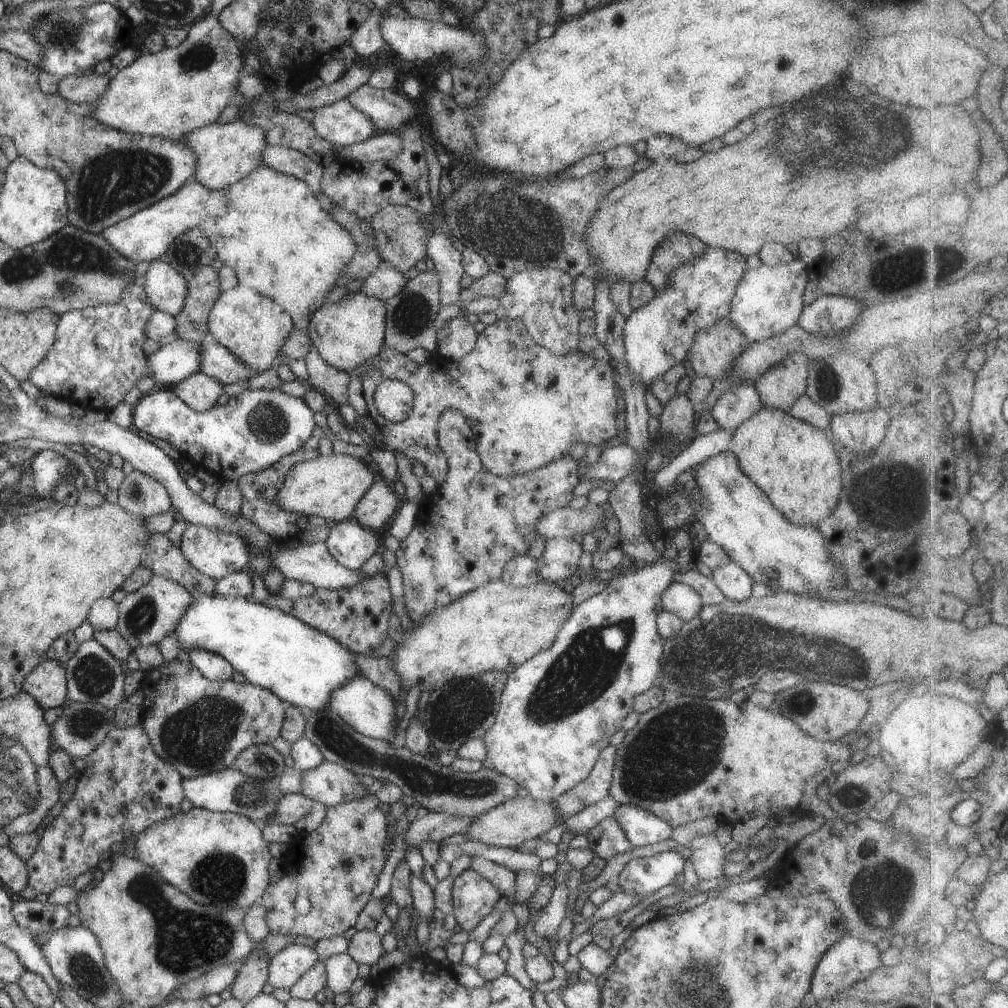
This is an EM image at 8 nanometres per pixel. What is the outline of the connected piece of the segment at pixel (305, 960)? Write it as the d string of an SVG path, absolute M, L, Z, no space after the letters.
M290 943L288 946L285 946L282 950L278 951L278 954L275 954L270 959L269 964L269 974L268 982L276 988L292 988L298 979L301 976L304 976L318 960L322 958L318 956L318 952L314 948L308 947L302 944Z

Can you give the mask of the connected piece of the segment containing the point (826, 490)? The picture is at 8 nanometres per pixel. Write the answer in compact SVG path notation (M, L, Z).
M762 406L736 428L728 449L736 456L744 474L766 493L771 503L792 524L818 526L822 519L834 512L843 489L840 458L838 447L832 444L823 430L794 418L788 410Z

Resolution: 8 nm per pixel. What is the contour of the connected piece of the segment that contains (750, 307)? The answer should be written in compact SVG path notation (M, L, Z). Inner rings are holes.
M800 260L784 265L766 265L749 269L742 276L728 318L746 336L746 340L766 340L796 325L804 308L803 296L809 281L807 266Z

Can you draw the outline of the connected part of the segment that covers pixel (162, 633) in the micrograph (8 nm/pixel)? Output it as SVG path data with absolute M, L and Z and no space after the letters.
M154 575L136 592L125 594L119 603L119 618L115 629L124 637L133 651L139 646L157 644L173 634L190 602L192 602L192 596L182 584Z

